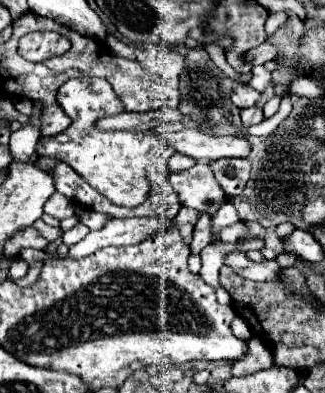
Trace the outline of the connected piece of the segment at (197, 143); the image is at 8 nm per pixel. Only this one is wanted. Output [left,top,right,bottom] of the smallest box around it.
[163,127,251,163]

